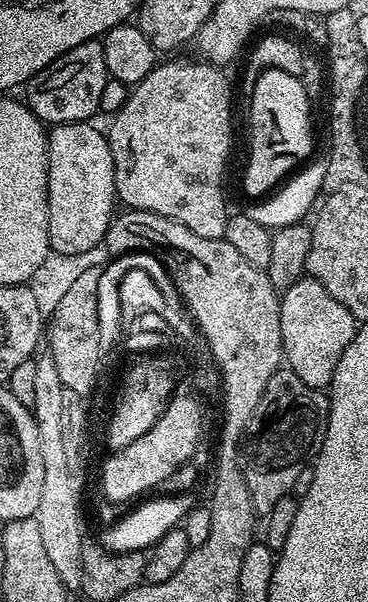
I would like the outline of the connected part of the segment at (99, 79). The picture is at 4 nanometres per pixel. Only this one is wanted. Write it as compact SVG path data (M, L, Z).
M91 39L70 49L65 55L55 59L49 67L28 80L26 102L45 125L83 123L91 120L93 118L91 115L100 111L102 89L109 77L103 42L100 39Z

